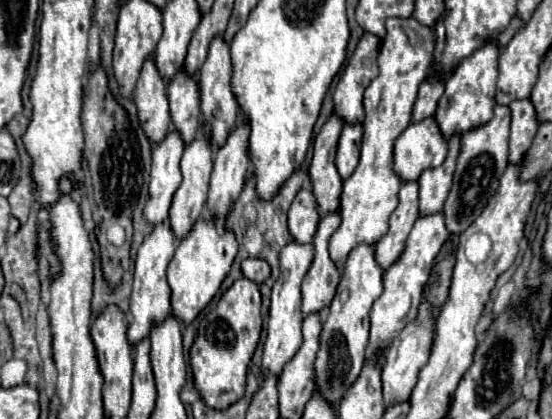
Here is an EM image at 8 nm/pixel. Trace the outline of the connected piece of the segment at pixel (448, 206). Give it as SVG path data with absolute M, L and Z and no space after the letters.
M495 105L493 119L487 125L461 135L461 149L459 149L459 157L457 157L455 175L453 175L453 187L451 187L451 191L445 199L445 207L443 207L445 227L455 237L459 237L479 217L479 213L487 207L491 193L495 193L495 189L499 189L499 177L507 169L509 119L511 119L509 107Z

